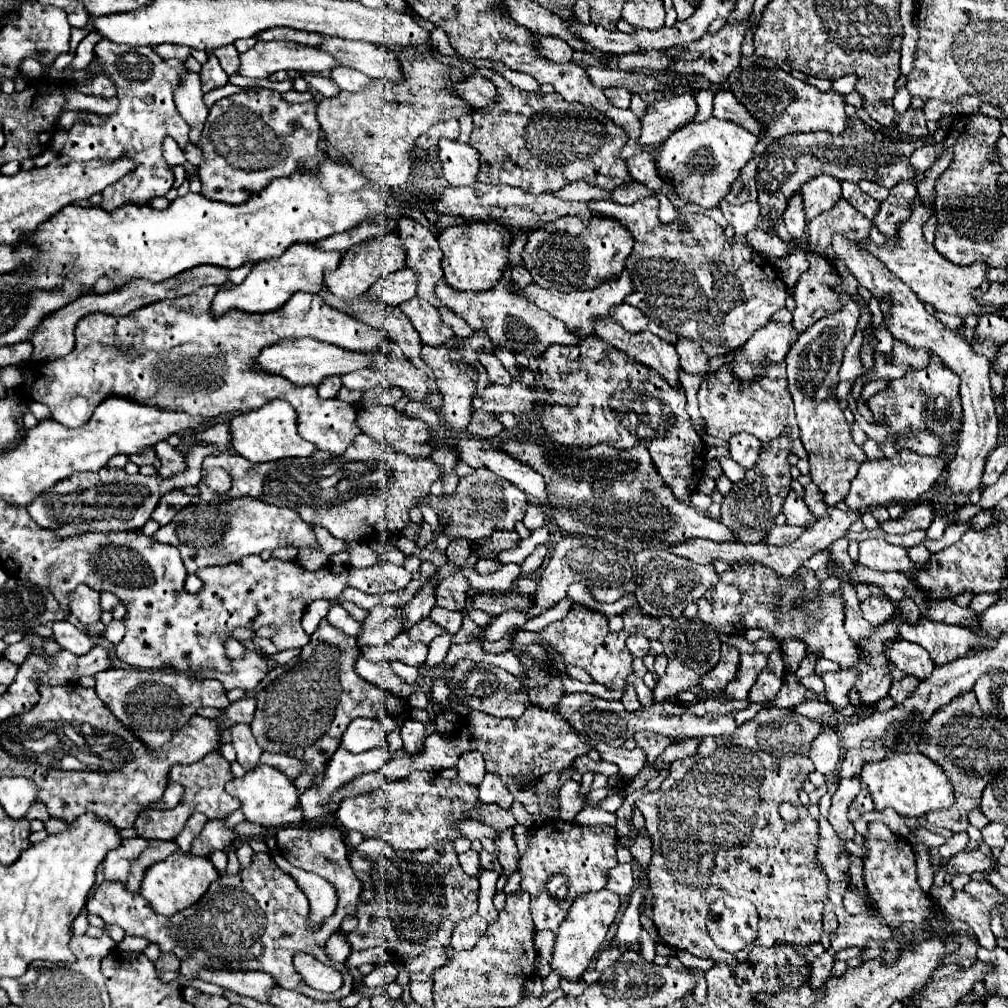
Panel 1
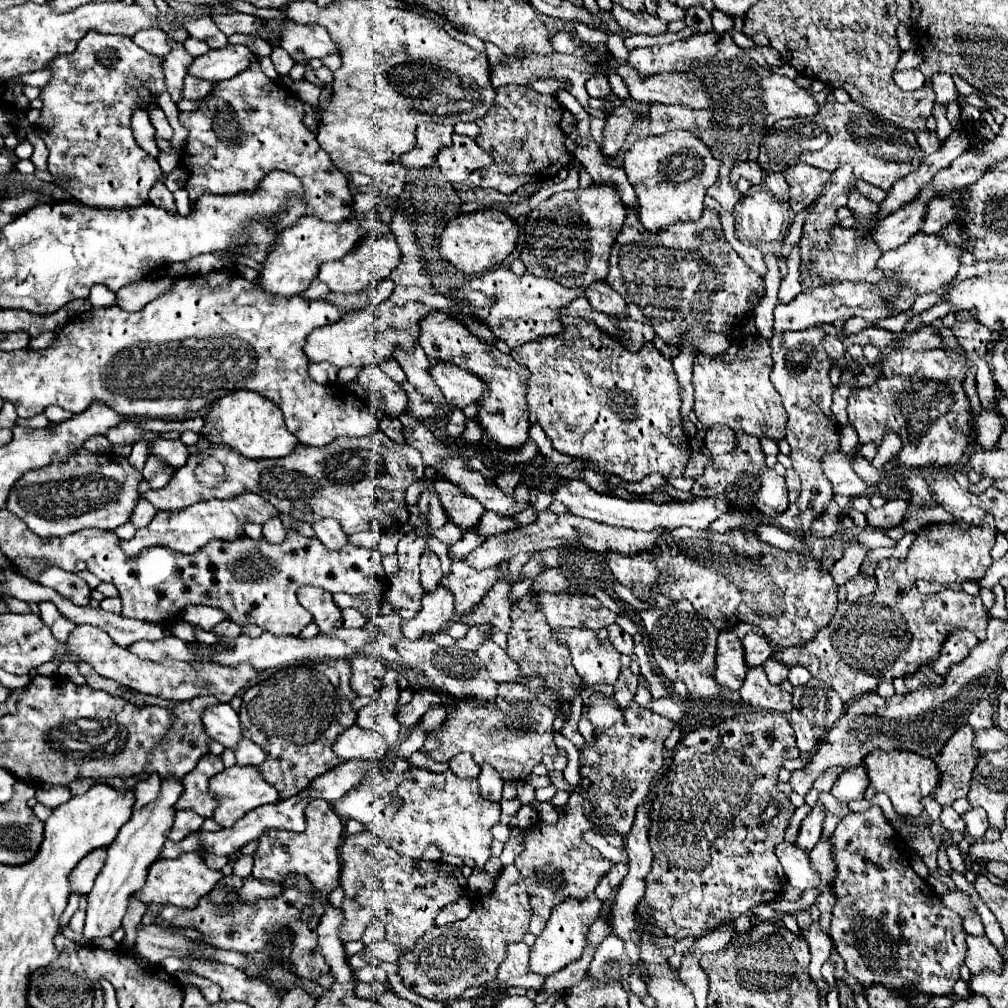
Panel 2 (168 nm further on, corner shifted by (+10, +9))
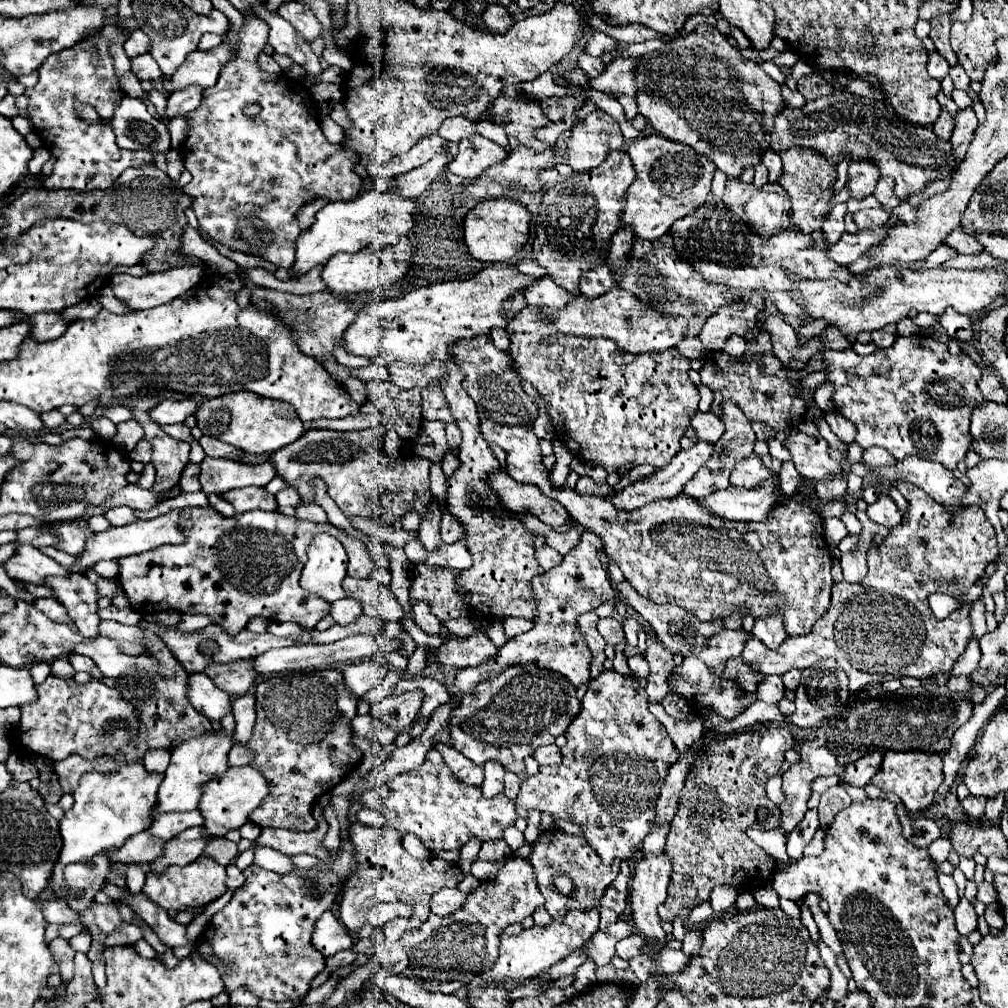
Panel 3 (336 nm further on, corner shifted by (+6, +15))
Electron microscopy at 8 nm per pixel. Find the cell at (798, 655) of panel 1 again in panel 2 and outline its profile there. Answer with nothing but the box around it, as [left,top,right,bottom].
[763,655,789,685]

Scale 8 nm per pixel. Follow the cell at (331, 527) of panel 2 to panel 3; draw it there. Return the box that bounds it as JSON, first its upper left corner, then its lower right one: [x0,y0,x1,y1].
[295,503,327,523]

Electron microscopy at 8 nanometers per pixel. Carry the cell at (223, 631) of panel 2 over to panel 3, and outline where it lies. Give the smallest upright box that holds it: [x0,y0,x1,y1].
[175,615,211,633]

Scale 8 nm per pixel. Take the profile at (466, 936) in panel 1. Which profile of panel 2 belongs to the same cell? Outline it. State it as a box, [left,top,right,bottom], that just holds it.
[435,897,471,925]

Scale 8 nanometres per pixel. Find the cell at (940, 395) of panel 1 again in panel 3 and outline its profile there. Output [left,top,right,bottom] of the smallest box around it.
[821,335,985,471]

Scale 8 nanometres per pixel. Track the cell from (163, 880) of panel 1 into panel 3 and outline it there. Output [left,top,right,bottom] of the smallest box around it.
[143,855,227,911]

